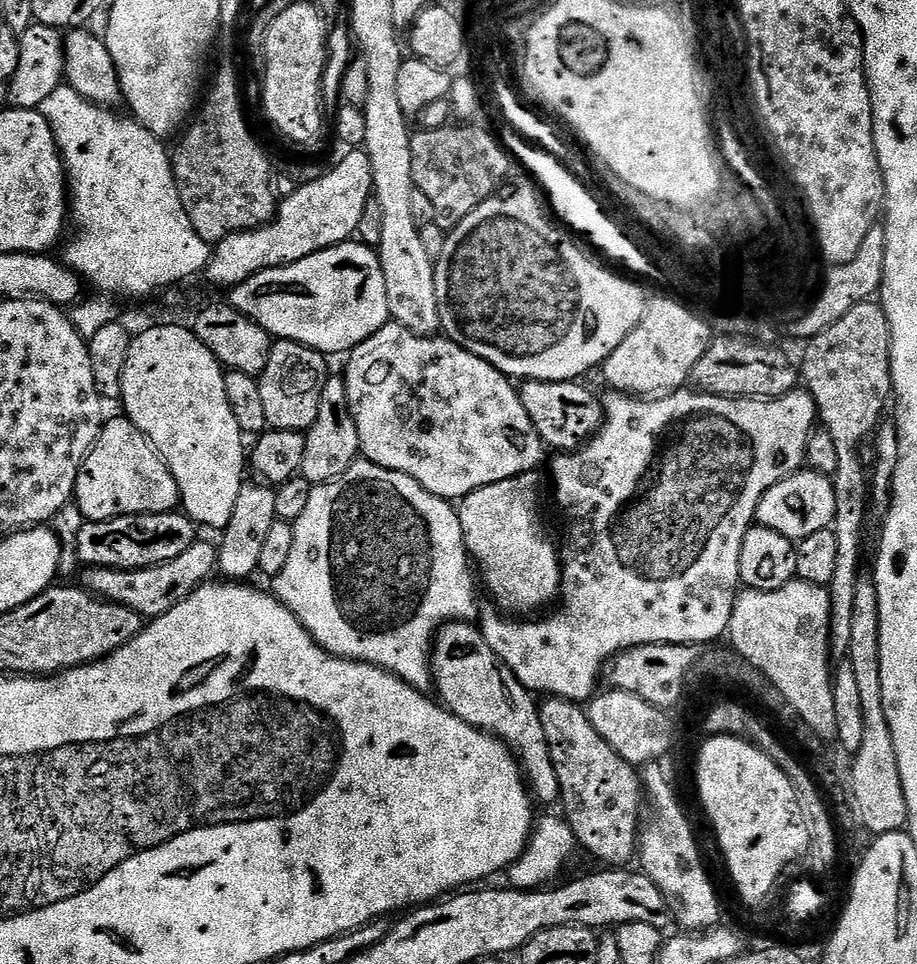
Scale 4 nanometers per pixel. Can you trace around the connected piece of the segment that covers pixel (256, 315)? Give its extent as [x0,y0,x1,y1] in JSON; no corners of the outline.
[226,242,390,354]

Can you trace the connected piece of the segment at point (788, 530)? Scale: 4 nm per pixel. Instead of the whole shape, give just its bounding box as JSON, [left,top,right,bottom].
[755,470,836,542]

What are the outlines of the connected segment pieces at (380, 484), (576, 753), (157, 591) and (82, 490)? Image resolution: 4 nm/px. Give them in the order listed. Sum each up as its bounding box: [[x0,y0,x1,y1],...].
[[274,458,478,693],[538,698,642,866],[83,538,218,618],[74,414,181,521]]

